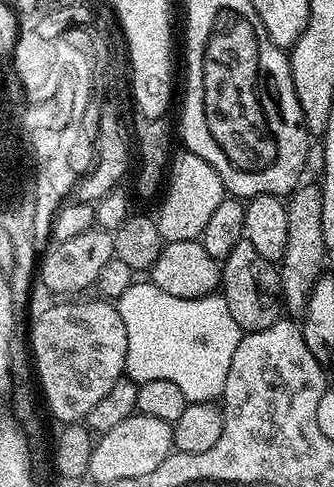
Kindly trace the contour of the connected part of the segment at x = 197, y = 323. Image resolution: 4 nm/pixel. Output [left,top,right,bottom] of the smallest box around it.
[116,281,244,403]

